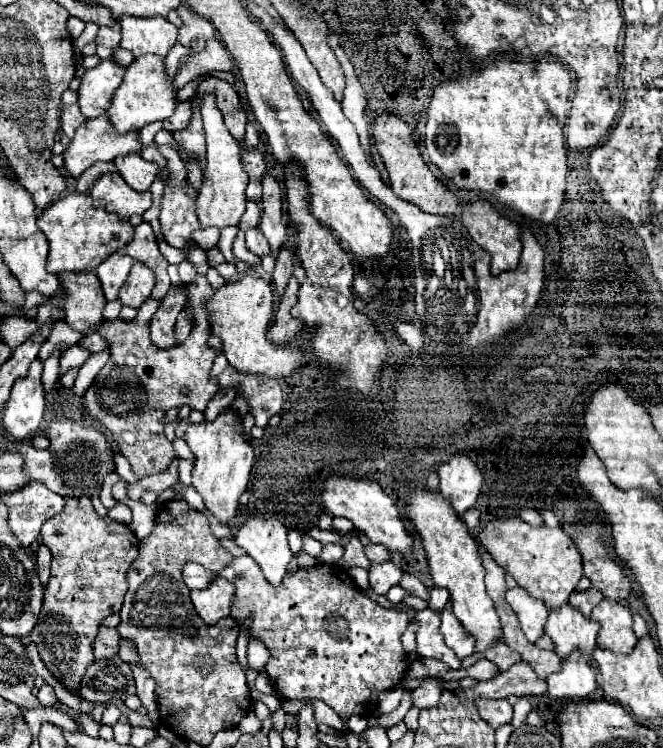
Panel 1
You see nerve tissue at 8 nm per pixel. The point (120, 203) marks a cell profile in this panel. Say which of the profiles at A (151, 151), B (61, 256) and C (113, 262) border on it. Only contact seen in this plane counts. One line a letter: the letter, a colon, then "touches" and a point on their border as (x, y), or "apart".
A: apart
B: touches (105, 209)
C: apart

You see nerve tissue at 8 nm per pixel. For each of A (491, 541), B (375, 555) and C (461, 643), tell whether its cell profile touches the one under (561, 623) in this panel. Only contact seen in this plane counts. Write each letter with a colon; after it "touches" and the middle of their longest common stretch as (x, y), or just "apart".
A: touches (558, 606)
B: apart
C: apart

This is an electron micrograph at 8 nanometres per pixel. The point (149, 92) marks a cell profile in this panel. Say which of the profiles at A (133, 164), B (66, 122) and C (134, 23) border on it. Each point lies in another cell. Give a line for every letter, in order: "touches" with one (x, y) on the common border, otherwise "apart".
A: apart
B: apart
C: touches (151, 53)

